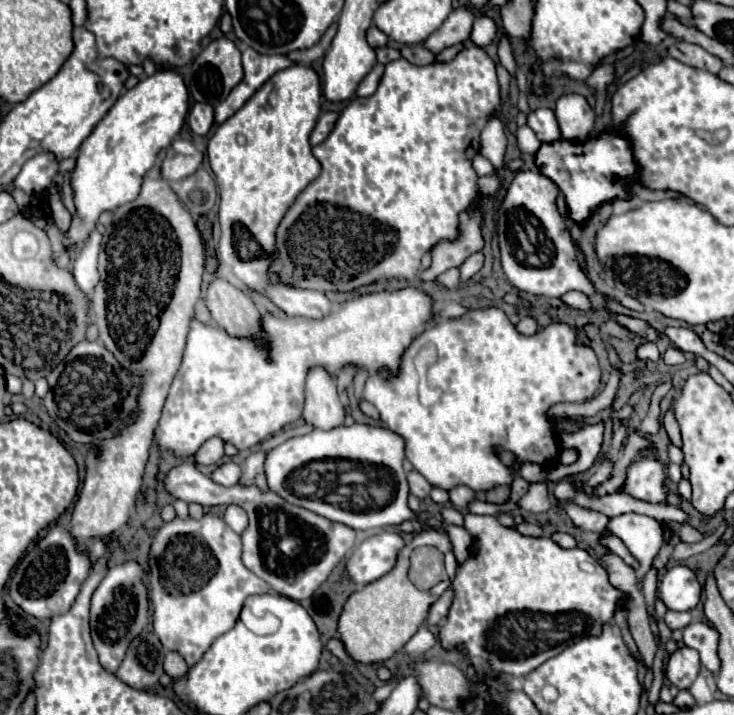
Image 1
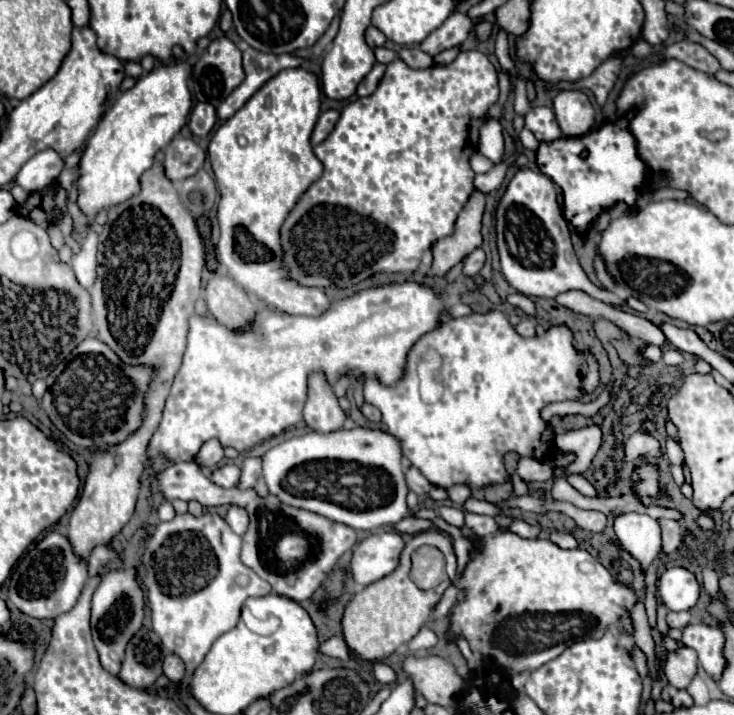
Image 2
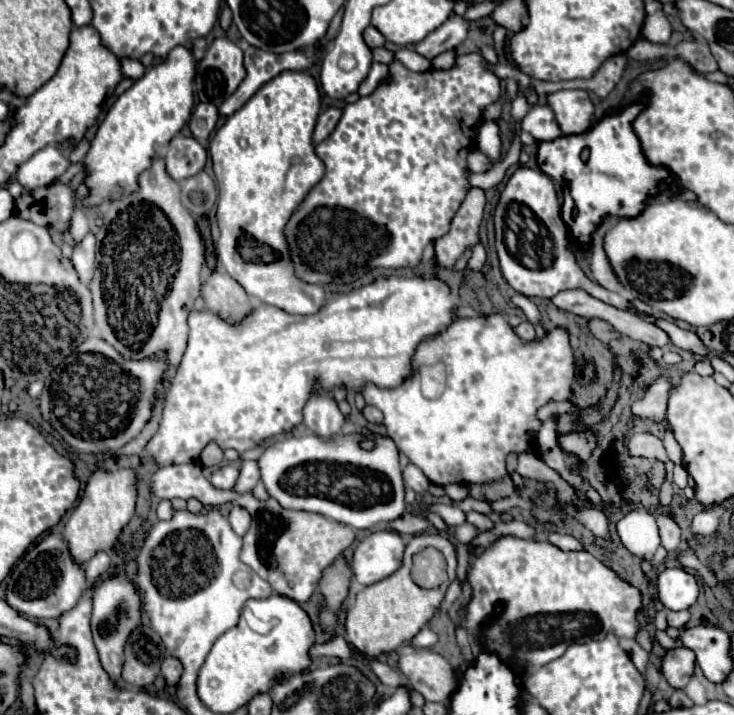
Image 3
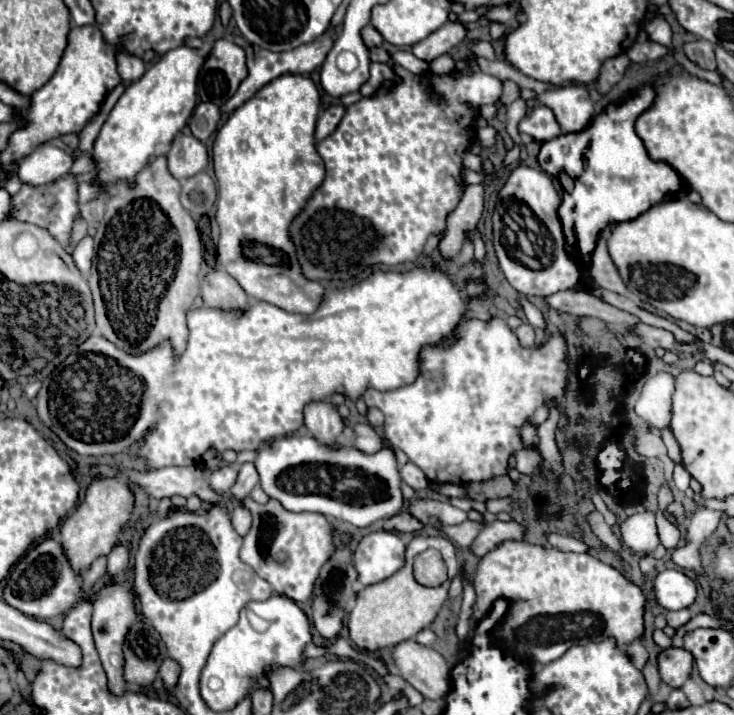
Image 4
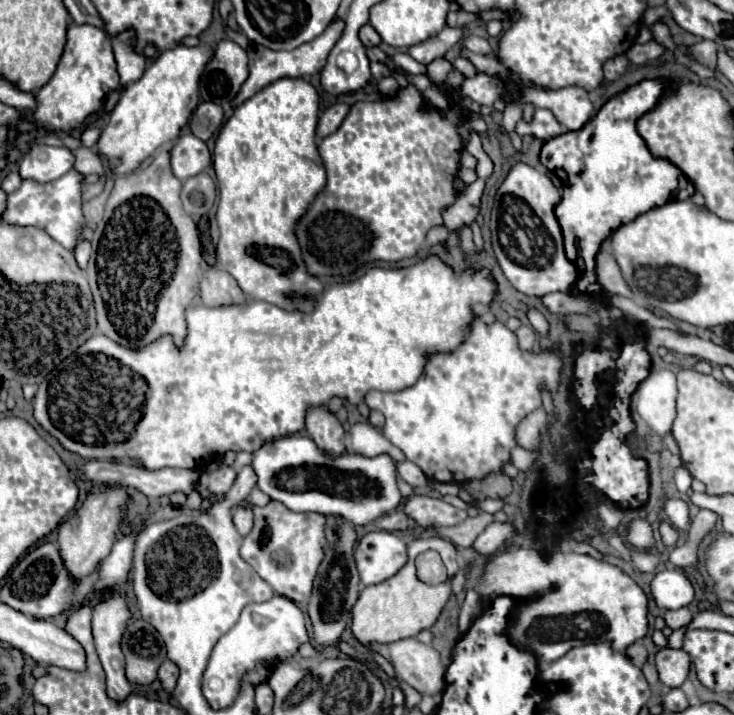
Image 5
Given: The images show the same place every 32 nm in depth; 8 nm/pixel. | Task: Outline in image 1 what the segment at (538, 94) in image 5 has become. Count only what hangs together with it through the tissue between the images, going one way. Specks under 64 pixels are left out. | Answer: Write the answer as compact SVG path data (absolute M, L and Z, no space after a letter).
M564 94L556 102L556 118L564 140L586 140L594 128L594 110L580 94Z

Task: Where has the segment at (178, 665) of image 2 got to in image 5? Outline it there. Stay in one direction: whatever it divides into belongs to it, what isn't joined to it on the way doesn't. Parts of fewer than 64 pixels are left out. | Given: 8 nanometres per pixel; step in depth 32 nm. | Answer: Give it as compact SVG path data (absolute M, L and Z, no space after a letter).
M164 660L160 670L158 670L158 678L162 682L162 688L166 692L172 692L174 686L176 686L176 678L178 678L178 670L176 670L176 664L170 662L170 660Z

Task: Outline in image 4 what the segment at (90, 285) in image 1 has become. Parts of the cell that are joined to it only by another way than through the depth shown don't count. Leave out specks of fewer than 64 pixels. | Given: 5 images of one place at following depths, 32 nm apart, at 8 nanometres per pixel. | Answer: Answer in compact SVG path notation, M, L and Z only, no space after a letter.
M88 236L82 238L82 240L76 244L72 256L74 256L74 262L76 262L78 270L88 278L88 266L90 266L90 262L92 262L92 238L88 238Z

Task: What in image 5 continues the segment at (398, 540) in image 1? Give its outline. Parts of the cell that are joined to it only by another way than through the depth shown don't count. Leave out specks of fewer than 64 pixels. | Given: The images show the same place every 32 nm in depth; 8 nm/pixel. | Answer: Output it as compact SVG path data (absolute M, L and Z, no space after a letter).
M386 530L362 536L354 556L360 580L366 586L388 580L408 562L406 542L398 534Z

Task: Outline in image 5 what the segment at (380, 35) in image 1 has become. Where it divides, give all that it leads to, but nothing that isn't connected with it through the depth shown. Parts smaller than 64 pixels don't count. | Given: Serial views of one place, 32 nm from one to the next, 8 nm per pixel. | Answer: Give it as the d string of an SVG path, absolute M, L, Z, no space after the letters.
M364 24L360 28L358 36L360 36L360 40L362 40L364 46L378 46L380 44L380 36L378 36L378 32L370 24Z

